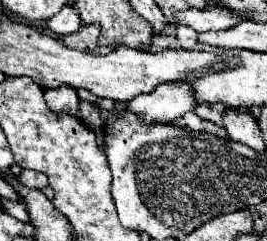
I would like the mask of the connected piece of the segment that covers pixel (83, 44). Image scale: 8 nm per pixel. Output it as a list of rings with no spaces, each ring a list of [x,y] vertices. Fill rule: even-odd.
[[[81,28],[75,34],[63,36],[63,44],[67,48],[75,48],[75,50],[81,50],[81,52],[95,52],[95,48],[97,48],[97,36],[99,36],[99,32],[85,32]]]

